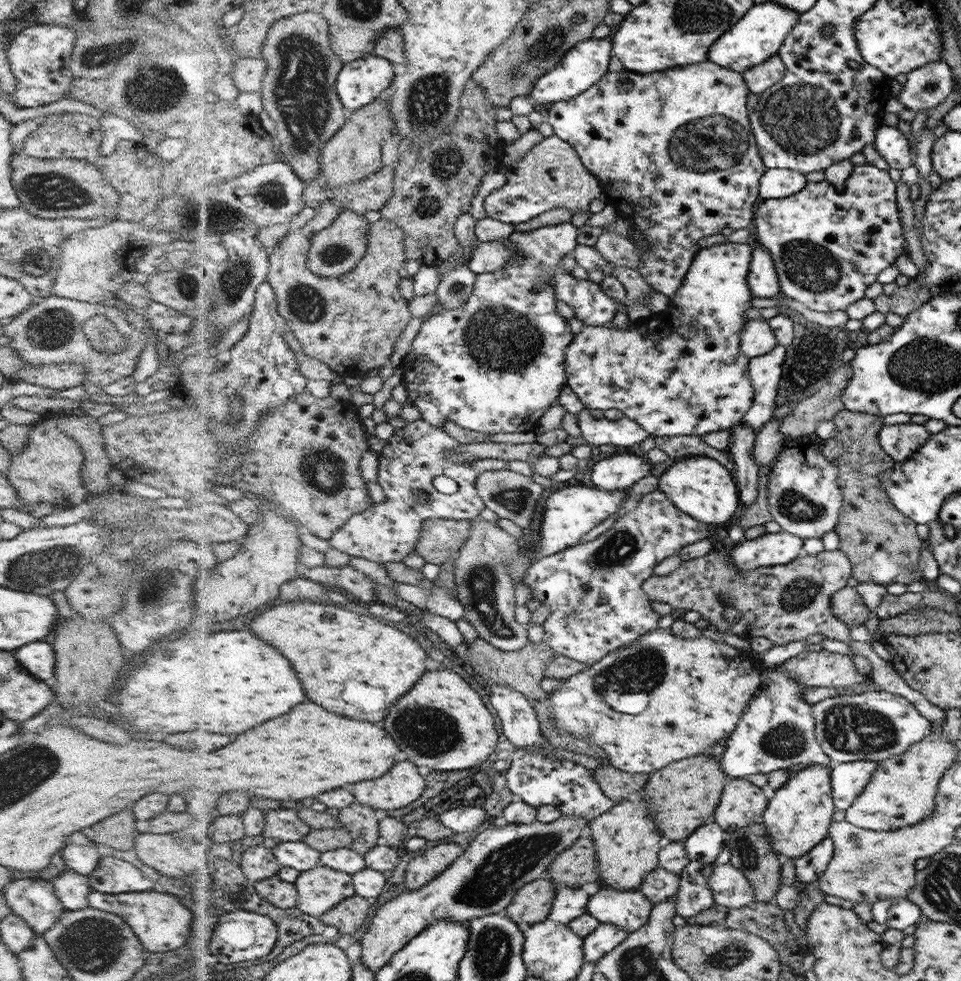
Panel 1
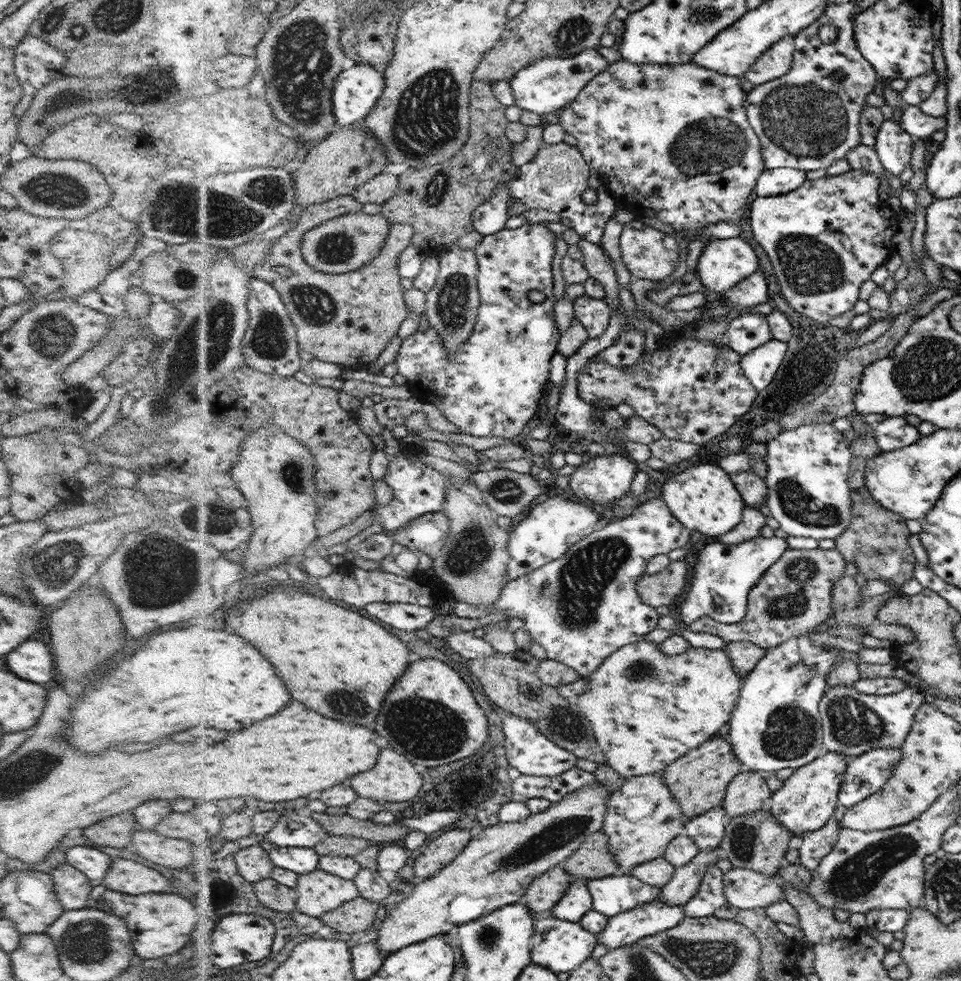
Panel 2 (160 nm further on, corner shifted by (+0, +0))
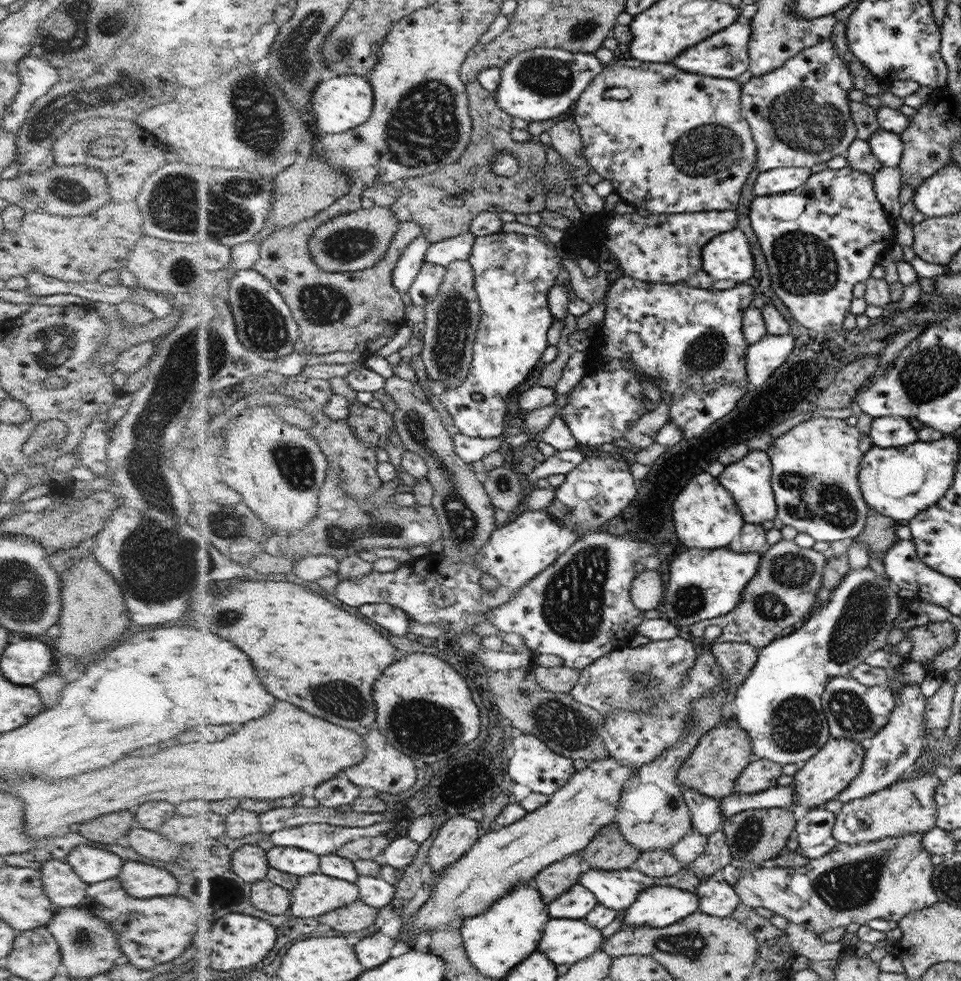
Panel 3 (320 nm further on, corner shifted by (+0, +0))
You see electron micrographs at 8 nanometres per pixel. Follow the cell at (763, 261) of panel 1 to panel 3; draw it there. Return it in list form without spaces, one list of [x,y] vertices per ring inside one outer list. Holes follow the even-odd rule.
[[[624,275],[611,283],[607,292],[601,333],[596,338],[589,338],[587,373],[569,392],[566,406],[559,410],[578,444],[596,448],[614,442],[616,438],[625,436],[627,430],[645,414],[642,405],[644,389],[638,374],[656,381],[665,398],[685,394],[687,390],[698,390],[704,385],[751,386],[746,378],[745,354],[749,344],[742,332],[742,316],[756,296],[752,285],[741,283],[725,290],[702,289],[677,283],[642,282]]]

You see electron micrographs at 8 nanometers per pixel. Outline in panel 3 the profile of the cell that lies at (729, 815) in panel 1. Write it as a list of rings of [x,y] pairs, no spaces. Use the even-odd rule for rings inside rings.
[[[754,759],[737,779],[734,794],[758,794],[777,786],[782,775],[782,765],[770,760]]]

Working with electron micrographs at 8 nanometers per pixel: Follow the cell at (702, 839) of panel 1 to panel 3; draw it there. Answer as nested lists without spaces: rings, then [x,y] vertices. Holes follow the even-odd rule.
[[[680,788],[680,790],[685,796],[685,802],[689,805],[694,831],[708,837],[709,834],[721,830],[720,826],[724,818],[721,816],[719,801],[702,796],[690,788]]]

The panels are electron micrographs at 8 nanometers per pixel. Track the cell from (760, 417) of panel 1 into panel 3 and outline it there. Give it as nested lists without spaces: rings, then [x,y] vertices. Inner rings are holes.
[[[791,333],[780,336],[767,334],[751,344],[745,354],[746,378],[750,385],[766,383],[774,371],[787,362],[793,348],[794,336]]]

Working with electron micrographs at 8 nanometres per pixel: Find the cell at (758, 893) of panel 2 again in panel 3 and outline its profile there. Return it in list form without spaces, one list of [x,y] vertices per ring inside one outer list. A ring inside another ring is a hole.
[[[926,832],[906,834],[905,836],[890,836],[876,842],[864,844],[842,844],[822,858],[809,860],[802,868],[764,868],[742,873],[734,888],[741,902],[750,908],[768,908],[778,916],[784,916],[789,922],[801,924],[806,932],[823,936],[831,928],[846,927],[846,924],[866,925],[875,918],[898,922],[901,918],[913,912],[932,905],[939,900],[933,886],[933,869],[930,852],[922,849],[922,835]]]

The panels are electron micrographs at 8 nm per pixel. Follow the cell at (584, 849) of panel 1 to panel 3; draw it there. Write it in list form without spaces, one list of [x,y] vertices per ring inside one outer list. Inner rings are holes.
[[[617,824],[603,826],[601,832],[582,850],[582,862],[592,870],[624,870],[640,857],[640,851],[623,837]]]

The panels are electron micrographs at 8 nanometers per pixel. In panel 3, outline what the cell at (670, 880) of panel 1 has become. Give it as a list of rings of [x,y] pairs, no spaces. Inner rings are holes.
[[[656,849],[643,852],[634,863],[637,871],[643,872],[651,877],[672,876],[683,869],[683,864],[674,858],[669,849]]]

